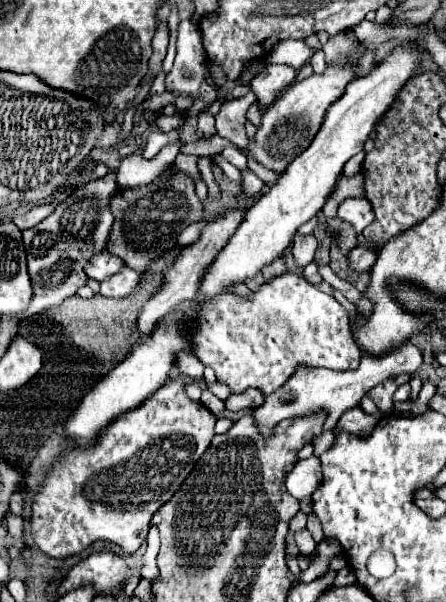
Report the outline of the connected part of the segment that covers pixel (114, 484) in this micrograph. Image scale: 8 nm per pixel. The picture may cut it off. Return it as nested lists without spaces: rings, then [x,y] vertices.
[[[168,380],[146,406],[140,406],[126,418],[118,418],[114,428],[102,434],[102,442],[98,442],[94,450],[70,452],[54,462],[44,486],[34,496],[32,532],[36,546],[54,558],[78,554],[94,540],[108,540],[124,548],[124,552],[136,552],[146,540],[154,512],[162,502],[168,502],[194,468],[194,462],[198,462],[210,446],[216,434],[216,420],[218,418],[202,402],[194,402],[186,396],[182,380]]]

